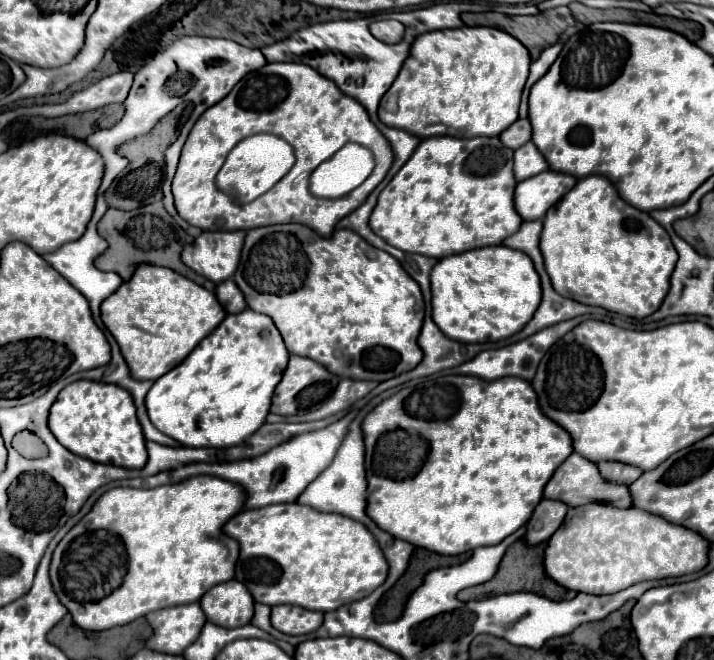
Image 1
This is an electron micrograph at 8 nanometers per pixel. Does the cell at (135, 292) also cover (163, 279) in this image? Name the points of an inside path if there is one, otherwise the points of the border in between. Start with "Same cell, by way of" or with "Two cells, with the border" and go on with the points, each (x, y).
Same cell, by way of (149, 291)

